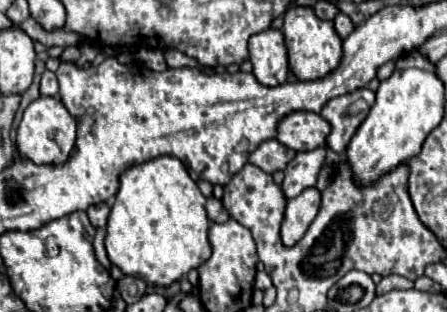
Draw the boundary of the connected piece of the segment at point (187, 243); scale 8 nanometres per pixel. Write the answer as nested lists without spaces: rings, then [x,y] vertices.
[[[161,155],[159,159],[129,167],[119,177],[119,183],[107,221],[105,249],[109,261],[125,275],[167,287],[209,259],[207,199],[179,159]]]

